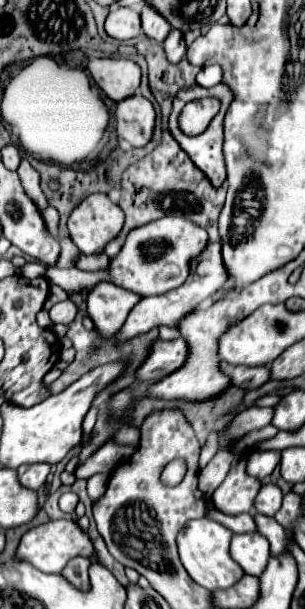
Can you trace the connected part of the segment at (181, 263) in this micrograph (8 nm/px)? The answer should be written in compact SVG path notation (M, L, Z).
M163 217L157 221L151 221L147 225L141 225L137 229L133 229L121 251L109 261L109 267L105 271L81 271L77 267L71 269L47 269L45 277L49 283L59 285L61 289L65 289L67 293L89 293L95 285L99 285L101 281L113 283L117 287L135 291L143 297L149 295L161 295L167 293L175 287L179 287L181 283L185 283L187 275L189 275L189 263L193 257L197 257L207 245L207 231L201 229L199 225L195 225L189 219L183 217Z

